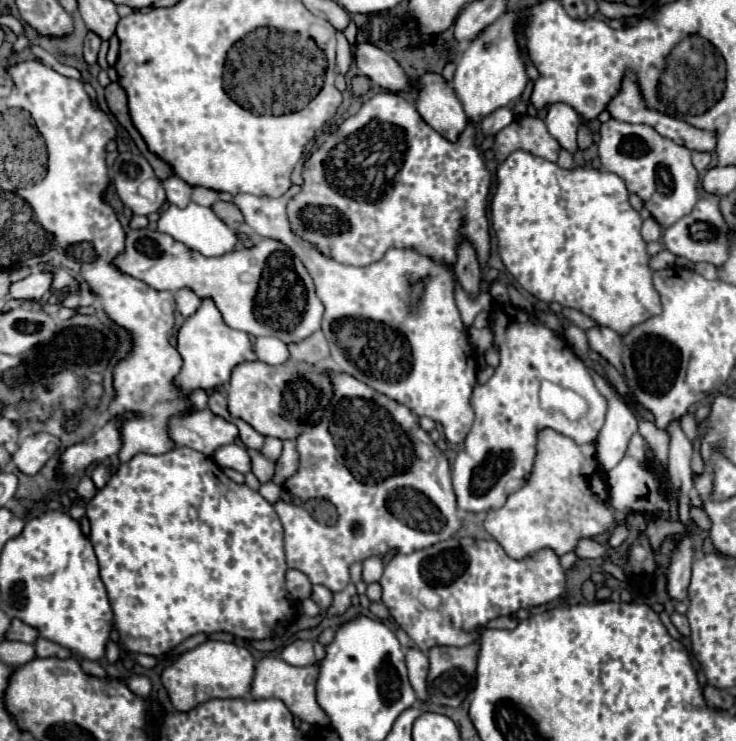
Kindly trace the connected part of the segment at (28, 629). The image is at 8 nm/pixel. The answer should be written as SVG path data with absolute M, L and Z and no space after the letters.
M13 619L11 627L7 631L7 639L11 641L23 641L23 643L35 643L39 639L39 631L21 619Z

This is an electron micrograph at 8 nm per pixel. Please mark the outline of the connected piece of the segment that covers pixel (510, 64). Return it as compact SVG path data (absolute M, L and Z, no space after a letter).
M505 11L499 19L495 19L475 39L469 41L467 49L461 55L461 61L457 63L453 87L467 117L473 121L479 121L481 117L485 117L485 113L491 113L493 109L519 99L529 81L521 49L515 41L517 19L519 17L515 11Z

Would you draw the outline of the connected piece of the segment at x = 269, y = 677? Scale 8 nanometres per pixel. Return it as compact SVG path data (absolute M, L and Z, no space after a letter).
M265 657L255 665L255 679L251 685L251 695L253 699L267 699L267 697L277 697L281 699L289 711L311 723L311 725L329 725L327 713L319 707L317 697L315 697L315 687L317 687L317 677L319 677L319 665L307 665L307 667L293 667L285 663L283 659L277 657Z

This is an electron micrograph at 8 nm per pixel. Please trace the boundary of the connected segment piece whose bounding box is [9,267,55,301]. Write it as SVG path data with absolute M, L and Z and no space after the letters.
M47 267L47 271L33 271L25 279L11 285L9 297L33 297L33 301L39 301L51 289L53 277L55 277L53 267Z

